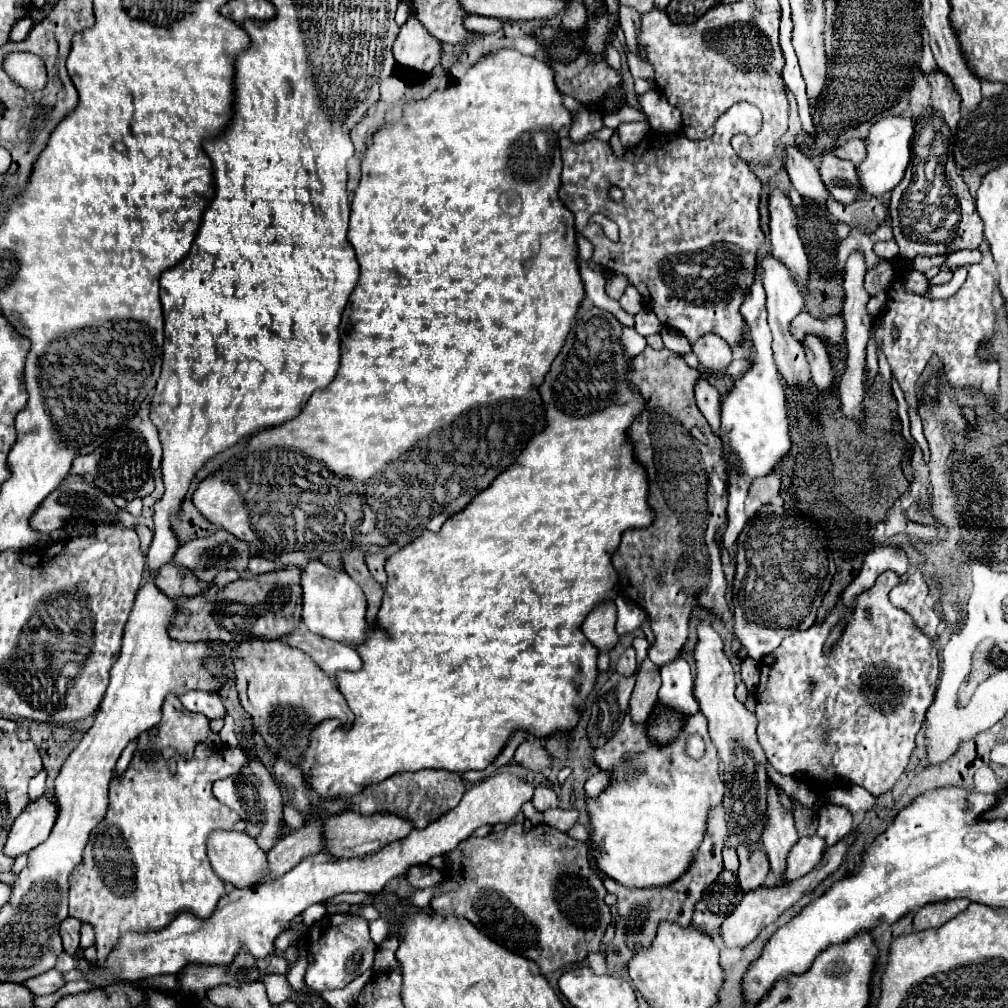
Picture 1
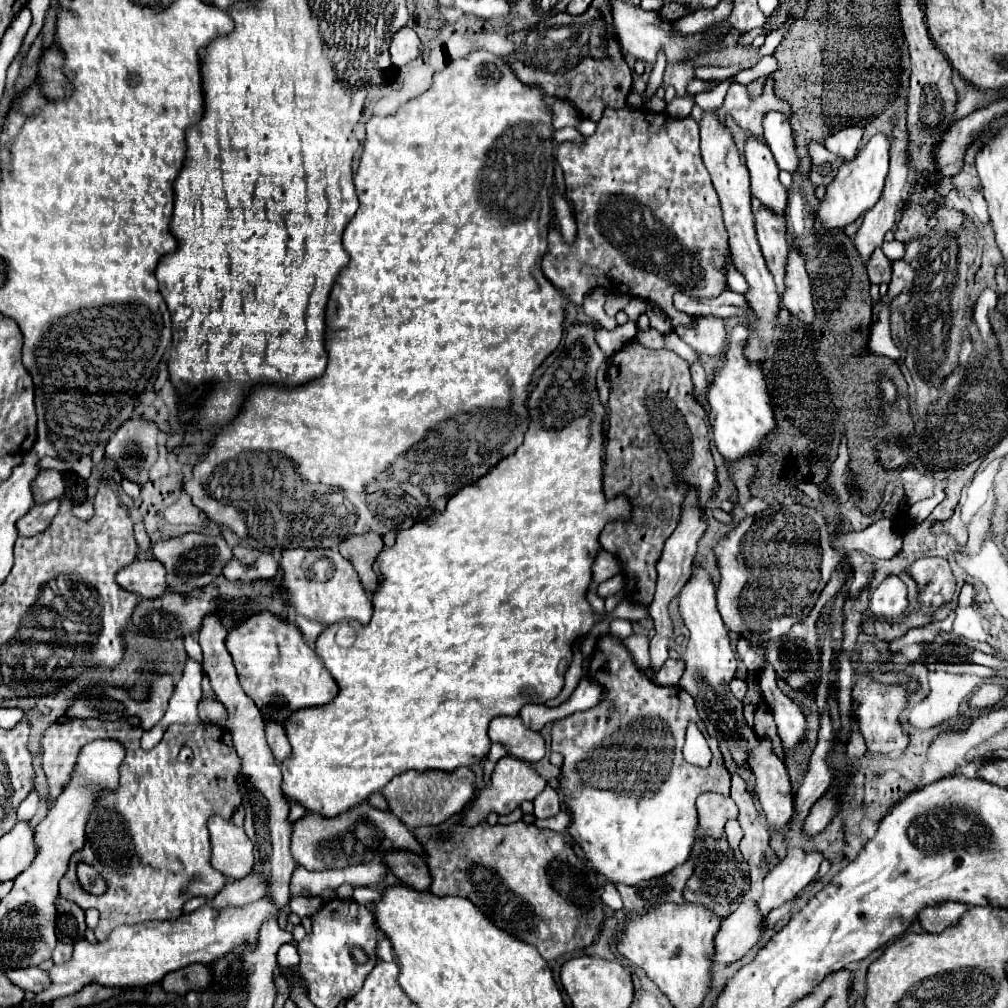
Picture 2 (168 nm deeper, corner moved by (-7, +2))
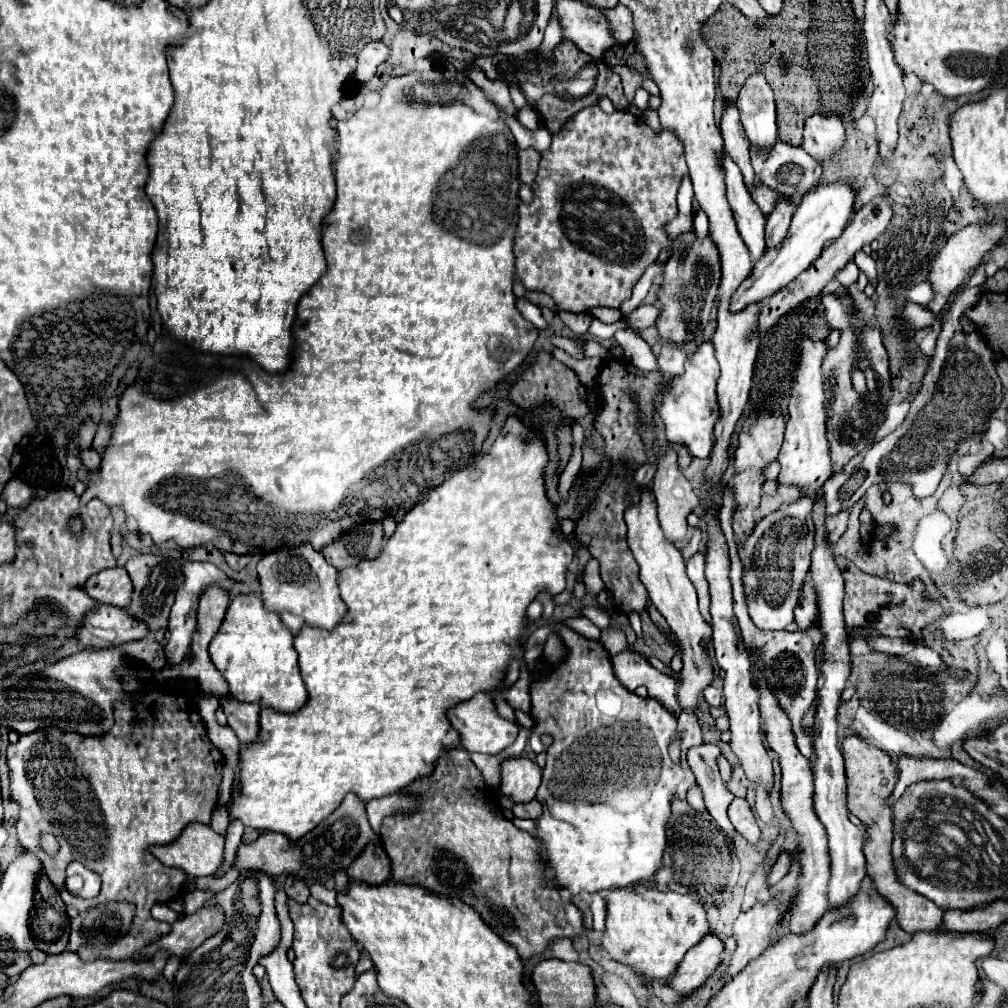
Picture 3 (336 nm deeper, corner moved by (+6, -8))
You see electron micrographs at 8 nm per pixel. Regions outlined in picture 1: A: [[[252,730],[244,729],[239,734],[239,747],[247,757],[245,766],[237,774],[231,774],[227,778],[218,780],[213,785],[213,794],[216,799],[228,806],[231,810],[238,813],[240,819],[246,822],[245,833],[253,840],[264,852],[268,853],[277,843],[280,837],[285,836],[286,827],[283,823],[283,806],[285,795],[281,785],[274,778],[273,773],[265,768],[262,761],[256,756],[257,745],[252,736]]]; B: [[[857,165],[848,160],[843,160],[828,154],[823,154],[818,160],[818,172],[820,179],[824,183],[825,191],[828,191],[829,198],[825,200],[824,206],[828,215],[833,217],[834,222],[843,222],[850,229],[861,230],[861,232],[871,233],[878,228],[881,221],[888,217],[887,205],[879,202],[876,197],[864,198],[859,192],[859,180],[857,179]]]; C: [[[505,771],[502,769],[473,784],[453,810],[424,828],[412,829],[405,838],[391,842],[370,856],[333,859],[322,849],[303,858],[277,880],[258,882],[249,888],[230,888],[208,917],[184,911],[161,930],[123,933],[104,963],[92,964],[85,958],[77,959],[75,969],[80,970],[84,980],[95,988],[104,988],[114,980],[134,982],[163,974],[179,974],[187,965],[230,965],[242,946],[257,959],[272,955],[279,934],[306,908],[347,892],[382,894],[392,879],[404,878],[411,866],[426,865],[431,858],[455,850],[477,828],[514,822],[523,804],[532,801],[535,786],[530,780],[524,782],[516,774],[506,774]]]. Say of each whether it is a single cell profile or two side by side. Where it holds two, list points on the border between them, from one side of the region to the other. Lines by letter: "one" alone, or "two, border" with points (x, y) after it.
A: one
B: two, border (829, 197), (831, 196), (844, 203), (863, 198)
C: one

